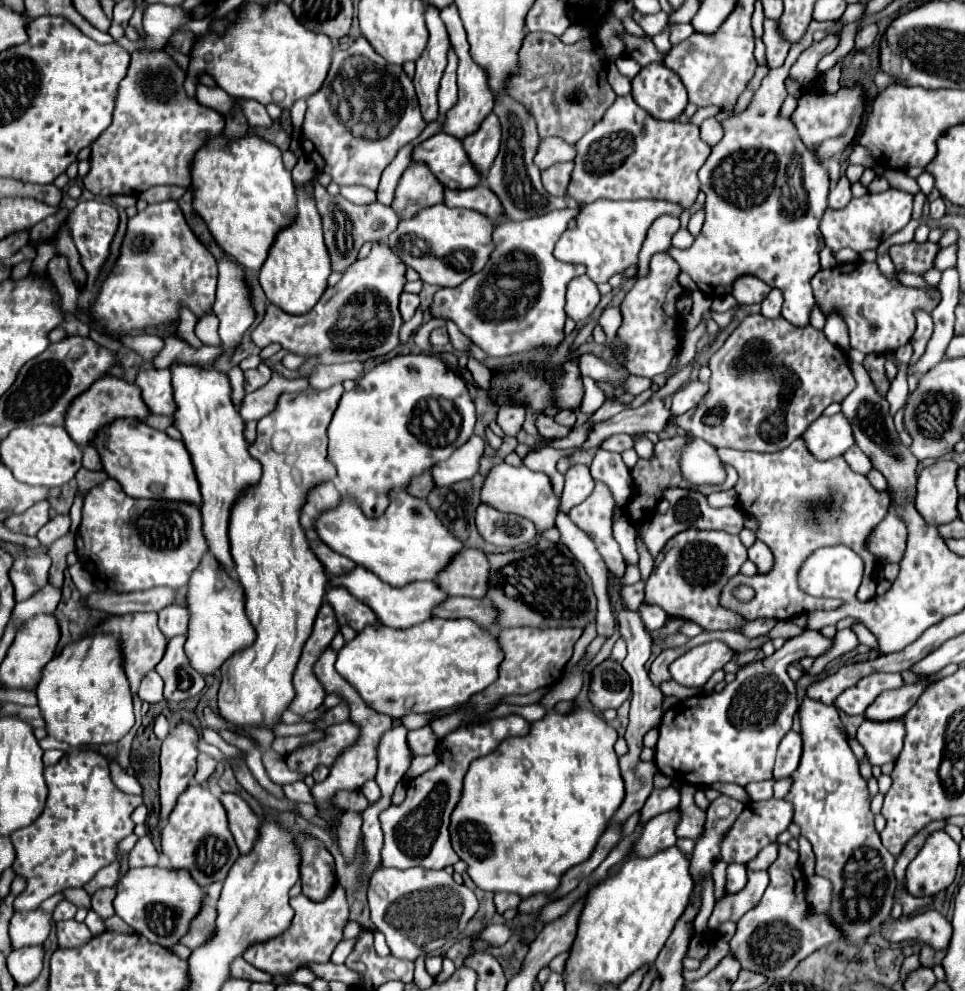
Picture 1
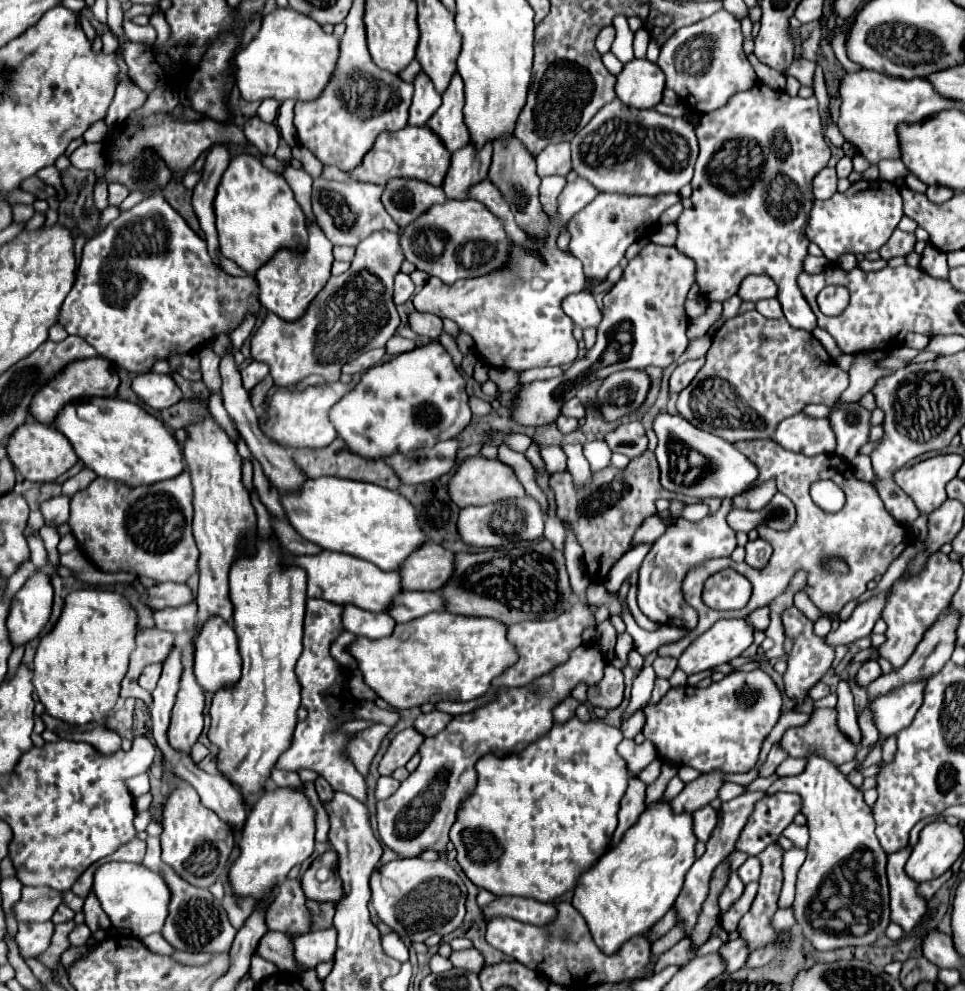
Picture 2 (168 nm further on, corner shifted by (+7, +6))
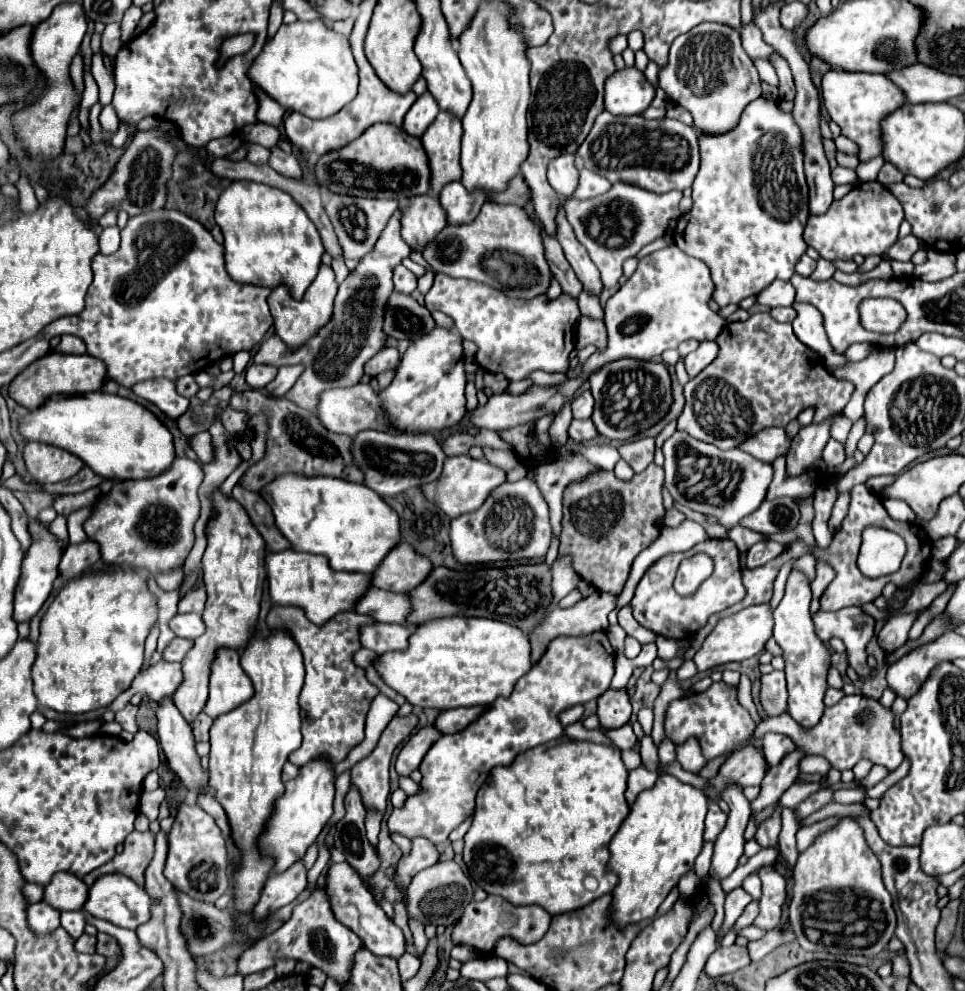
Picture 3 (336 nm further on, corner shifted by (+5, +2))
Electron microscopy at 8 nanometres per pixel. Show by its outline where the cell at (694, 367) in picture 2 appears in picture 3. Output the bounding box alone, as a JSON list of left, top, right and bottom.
[685,342,719,378]

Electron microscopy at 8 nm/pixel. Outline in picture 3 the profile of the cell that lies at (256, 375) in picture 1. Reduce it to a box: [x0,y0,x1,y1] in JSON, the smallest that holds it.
[245,364,277,390]

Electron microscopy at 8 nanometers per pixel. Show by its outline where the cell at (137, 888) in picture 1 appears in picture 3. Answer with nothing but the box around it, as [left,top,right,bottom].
[83,874,155,930]

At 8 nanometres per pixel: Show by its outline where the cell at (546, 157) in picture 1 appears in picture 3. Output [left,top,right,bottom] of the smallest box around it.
[547,154,579,198]

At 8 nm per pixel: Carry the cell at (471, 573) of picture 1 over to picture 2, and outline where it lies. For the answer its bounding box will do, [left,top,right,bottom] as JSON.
[399,542,453,590]

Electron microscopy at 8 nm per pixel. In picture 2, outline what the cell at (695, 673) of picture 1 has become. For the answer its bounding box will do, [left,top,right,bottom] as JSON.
[679,620,753,674]

